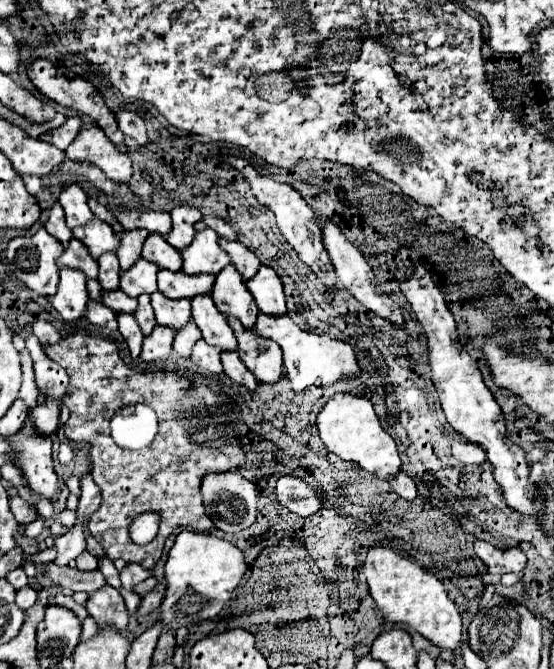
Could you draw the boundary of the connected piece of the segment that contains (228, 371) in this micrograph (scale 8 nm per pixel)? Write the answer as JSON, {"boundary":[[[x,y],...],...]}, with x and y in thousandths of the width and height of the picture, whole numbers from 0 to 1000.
{"boundary":[[[403,525],[399,528],[399,540],[403,540],[403,552],[406,561],[431,578],[439,578],[442,584],[464,584],[468,572],[460,570],[460,564],[449,558],[449,552],[439,546],[439,540],[431,537],[431,531],[424,525]]]}

